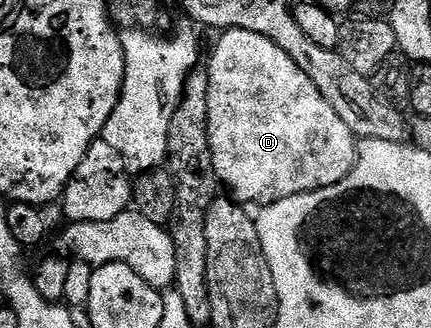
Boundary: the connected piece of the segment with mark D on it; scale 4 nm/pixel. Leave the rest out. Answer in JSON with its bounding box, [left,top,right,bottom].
[208,29,359,205]

